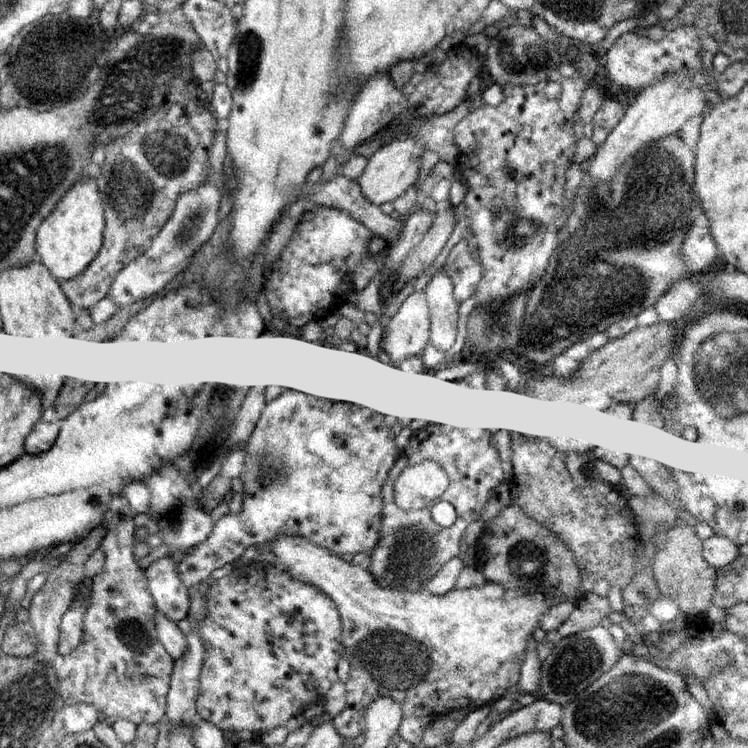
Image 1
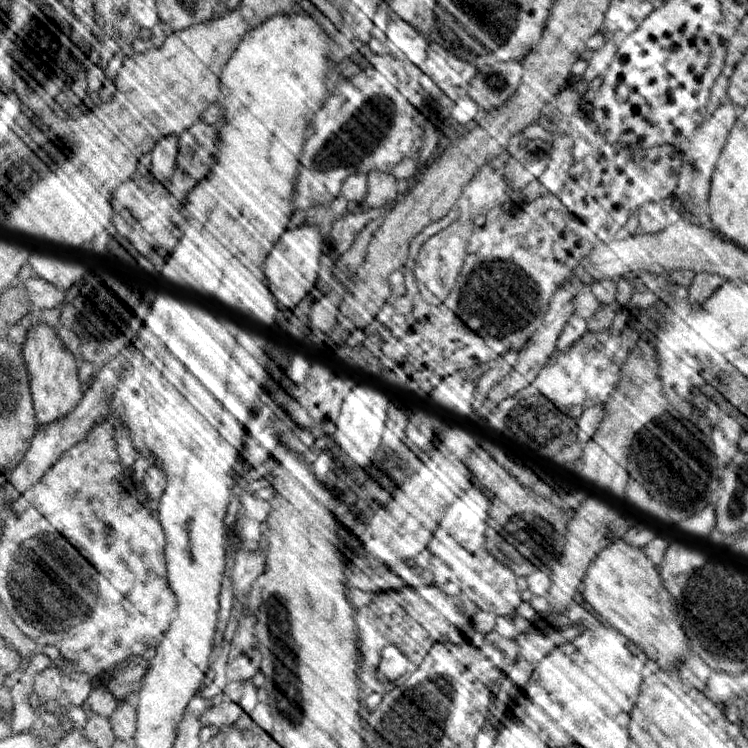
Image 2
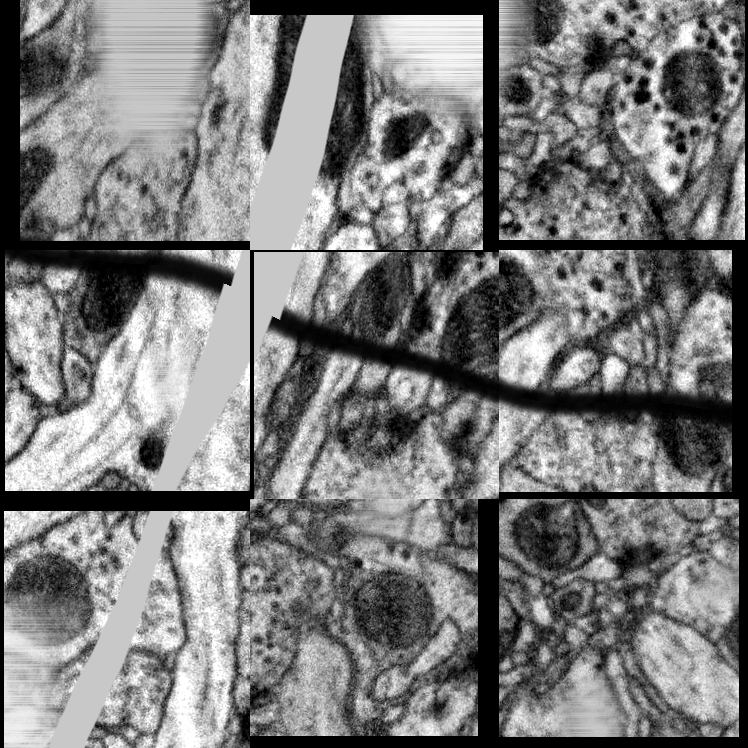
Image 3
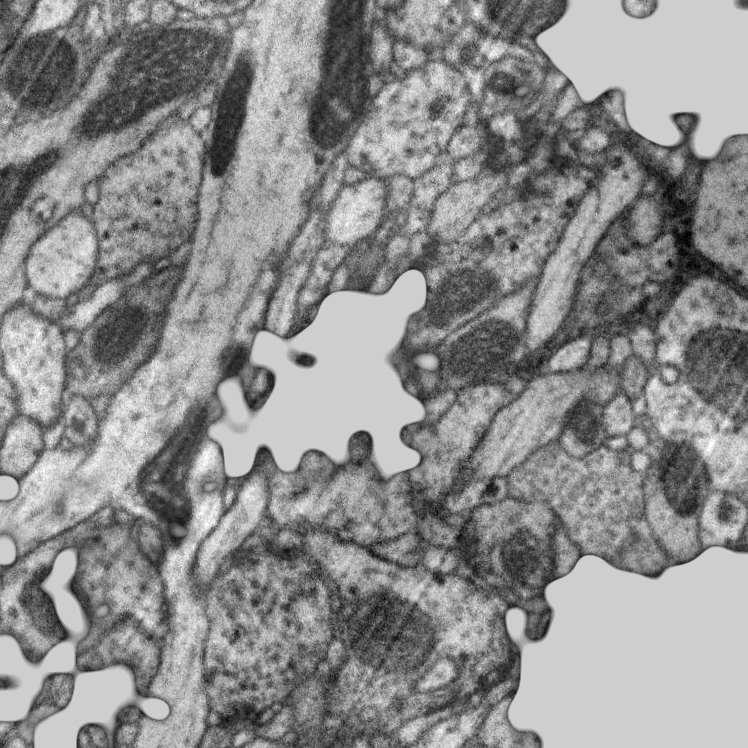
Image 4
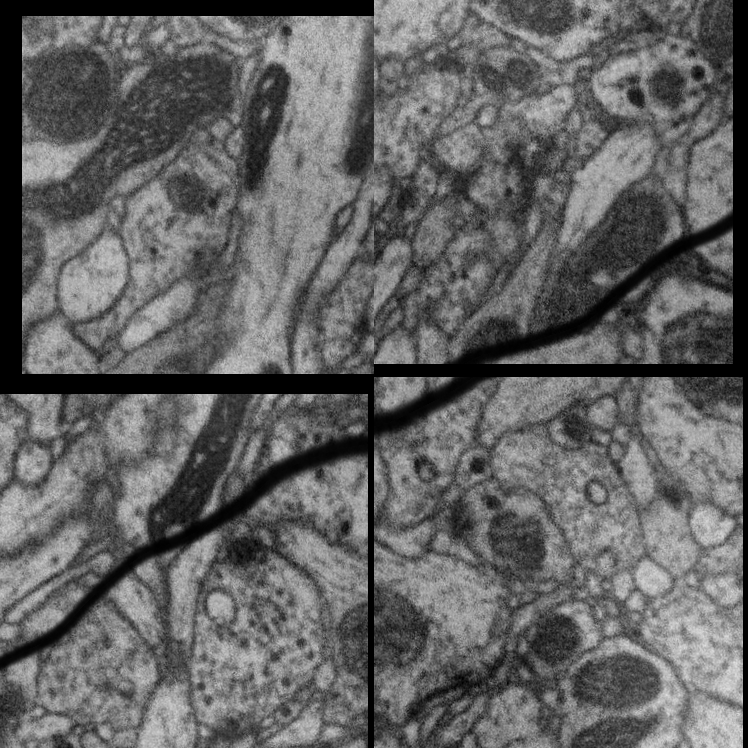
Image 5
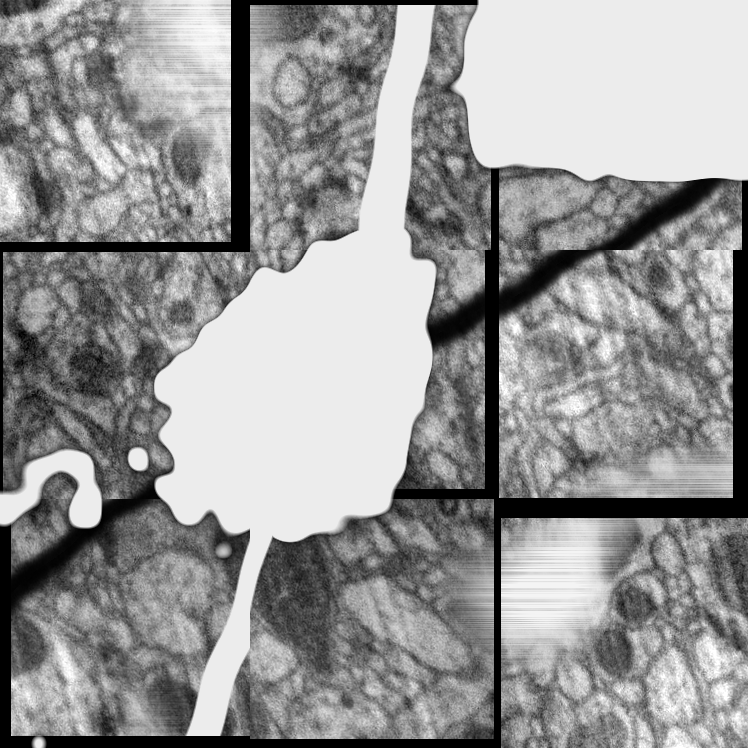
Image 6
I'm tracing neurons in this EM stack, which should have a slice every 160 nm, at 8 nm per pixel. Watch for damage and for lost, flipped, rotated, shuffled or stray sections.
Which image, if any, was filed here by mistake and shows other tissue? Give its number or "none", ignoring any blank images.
6

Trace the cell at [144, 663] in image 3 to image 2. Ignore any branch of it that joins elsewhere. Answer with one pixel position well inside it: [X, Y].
[121, 681]

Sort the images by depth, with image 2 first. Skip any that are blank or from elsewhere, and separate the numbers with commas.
2, 3, 4, 5, 1

